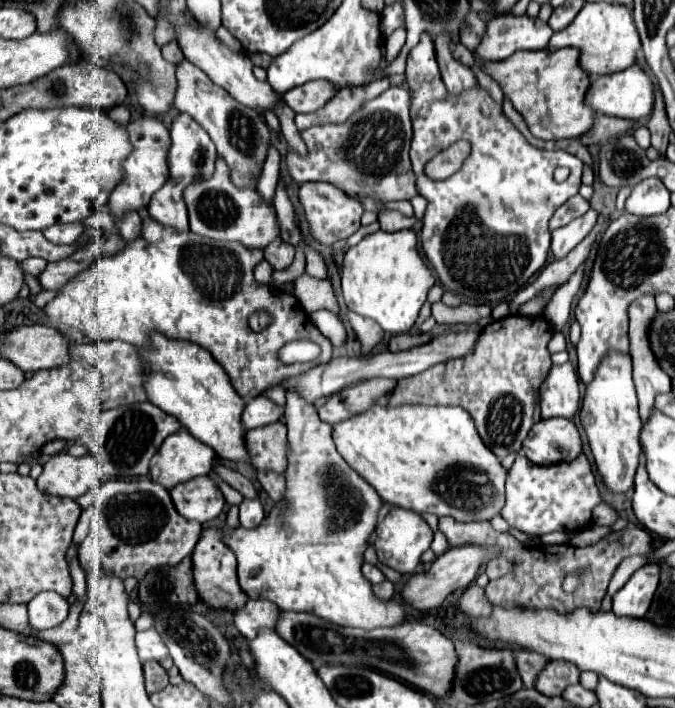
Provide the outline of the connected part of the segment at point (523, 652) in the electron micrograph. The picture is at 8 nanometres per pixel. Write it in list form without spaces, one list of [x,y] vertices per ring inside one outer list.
[[[521,647],[513,649],[513,657],[515,657],[515,665],[525,687],[533,687],[535,677],[539,675],[539,669],[543,669],[543,665],[547,663],[547,657],[529,649],[521,649]]]

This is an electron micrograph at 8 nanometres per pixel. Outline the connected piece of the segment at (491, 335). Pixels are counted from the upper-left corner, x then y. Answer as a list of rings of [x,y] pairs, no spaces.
[[[509,315],[489,323],[477,341],[473,353],[453,357],[431,369],[397,381],[389,405],[431,403],[459,405],[469,411],[483,443],[499,457],[521,451],[529,429],[541,419],[539,385],[551,369],[547,343],[553,337],[553,325],[545,317]]]

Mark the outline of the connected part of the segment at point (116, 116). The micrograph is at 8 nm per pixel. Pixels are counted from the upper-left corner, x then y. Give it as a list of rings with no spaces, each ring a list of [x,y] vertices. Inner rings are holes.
[[[119,105],[119,107],[111,109],[109,117],[111,117],[115,123],[119,121],[119,125],[127,125],[127,123],[129,123],[129,117],[131,117],[131,113],[129,113],[129,109],[127,109],[125,105]]]

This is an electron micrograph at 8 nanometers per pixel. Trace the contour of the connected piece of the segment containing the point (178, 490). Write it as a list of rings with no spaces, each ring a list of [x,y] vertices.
[[[195,477],[191,481],[175,485],[171,489],[171,499],[179,515],[185,519],[195,519],[199,523],[215,519],[225,507],[225,499],[211,477]]]

